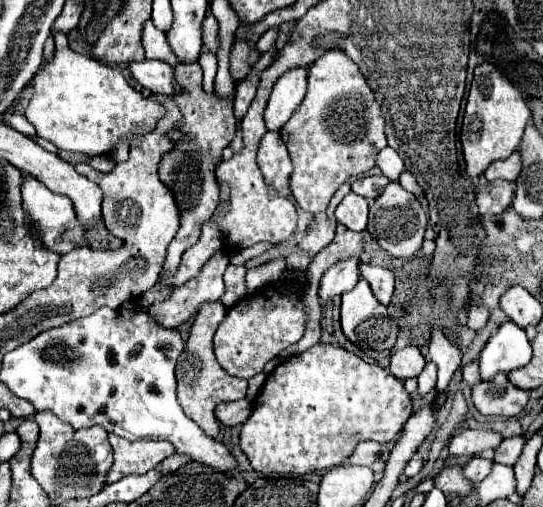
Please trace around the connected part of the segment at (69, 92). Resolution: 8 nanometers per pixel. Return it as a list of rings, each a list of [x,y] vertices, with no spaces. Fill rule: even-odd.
[[[63,33],[53,37],[57,43],[55,57],[35,73],[33,97],[25,109],[25,117],[35,127],[37,137],[51,141],[57,149],[105,155],[115,149],[121,137],[133,143],[137,135],[155,129],[157,119],[165,113],[157,101],[145,99],[135,91],[119,69],[71,51]]]

